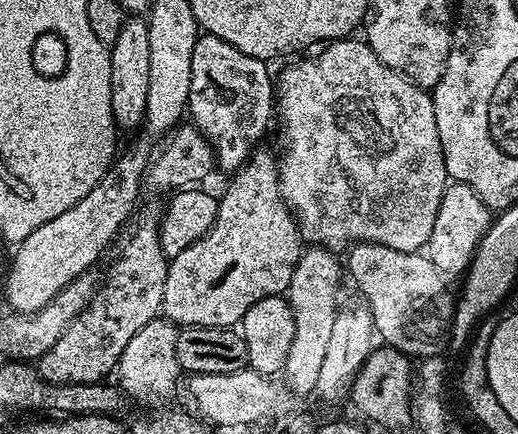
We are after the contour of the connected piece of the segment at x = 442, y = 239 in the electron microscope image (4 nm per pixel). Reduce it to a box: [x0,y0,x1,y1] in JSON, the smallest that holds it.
[428,181,492,276]

